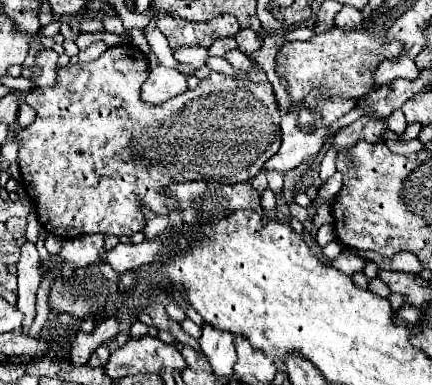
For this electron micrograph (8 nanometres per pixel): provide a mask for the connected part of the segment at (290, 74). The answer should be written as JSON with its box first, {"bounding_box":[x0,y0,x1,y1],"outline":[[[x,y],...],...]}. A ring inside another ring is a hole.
{"bounding_box":[275,29,399,111],"outline":[[[331,29],[321,35],[313,35],[309,41],[287,41],[279,47],[275,63],[277,73],[287,83],[287,95],[291,97],[293,111],[313,91],[321,91],[325,97],[359,99],[372,91],[373,73],[383,59],[399,55],[399,43],[387,43],[385,39],[367,31],[341,31]]]}

